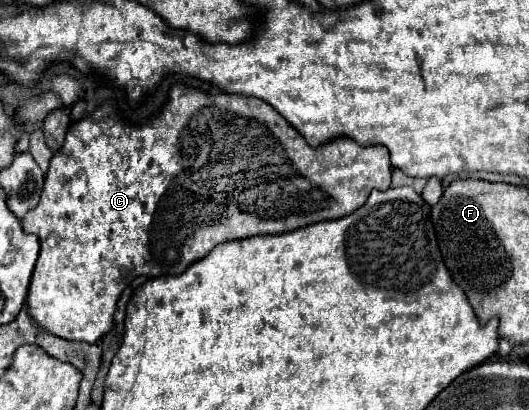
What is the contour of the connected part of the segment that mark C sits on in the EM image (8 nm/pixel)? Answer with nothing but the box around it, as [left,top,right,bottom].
[22,82,392,344]

